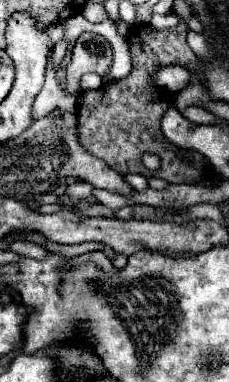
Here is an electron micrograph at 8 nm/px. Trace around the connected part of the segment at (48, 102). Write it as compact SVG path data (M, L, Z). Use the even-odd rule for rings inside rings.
M49 65L47 67L47 75L45 75L45 85L43 85L41 93L35 97L31 115L33 115L33 119L41 119L43 115L49 115L53 109L73 111L75 113L77 103L79 103L79 93L63 95L63 87L57 83L55 71Z

